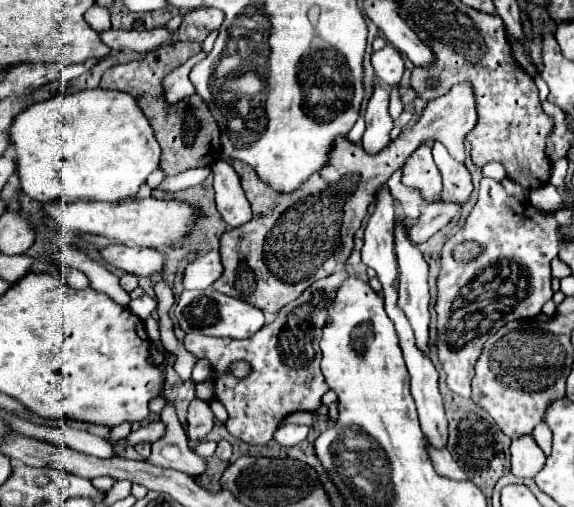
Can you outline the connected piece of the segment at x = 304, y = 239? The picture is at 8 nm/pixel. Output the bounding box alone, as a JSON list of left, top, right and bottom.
[212,84,476,312]

